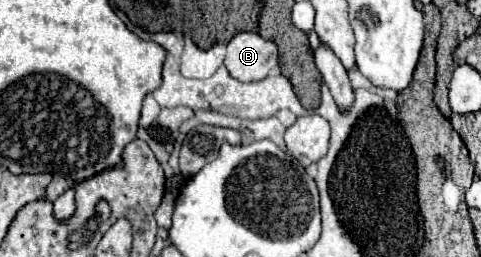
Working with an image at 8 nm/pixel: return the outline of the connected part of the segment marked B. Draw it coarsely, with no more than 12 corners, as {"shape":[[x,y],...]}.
{"shape":[[239,32],[225,66],[241,82],[263,80],[277,62],[275,42]]}

